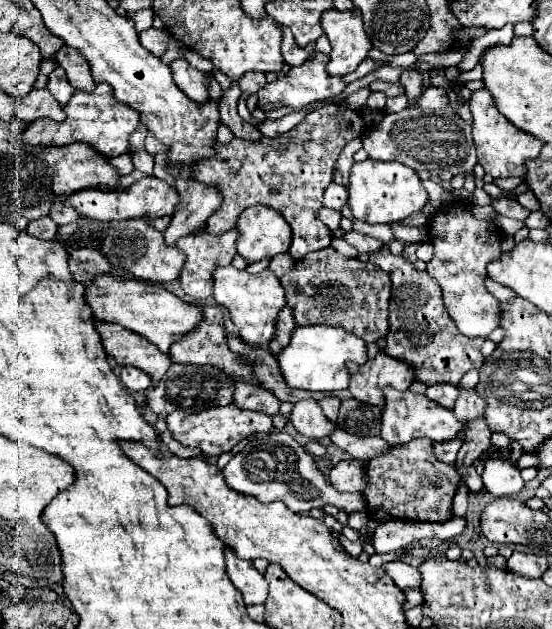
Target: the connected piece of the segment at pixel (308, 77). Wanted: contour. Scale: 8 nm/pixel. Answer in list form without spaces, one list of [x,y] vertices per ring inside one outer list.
[[[317,52],[317,54],[313,54],[305,64],[295,66],[295,68],[291,68],[285,76],[281,76],[279,80],[275,80],[275,82],[271,82],[271,84],[265,84],[265,86],[257,92],[257,96],[259,96],[257,106],[259,106],[261,110],[275,110],[275,108],[281,108],[281,106],[289,106],[289,108],[293,108],[293,110],[301,110],[301,108],[305,108],[305,106],[311,104],[311,102],[325,100],[325,98],[331,98],[331,96],[341,94],[349,82],[352,83],[363,78],[371,71],[379,68],[382,64],[380,61],[366,58],[355,71],[343,76],[343,78],[341,78],[341,76],[329,76],[327,70],[325,70],[325,66],[327,66],[327,56]]]

